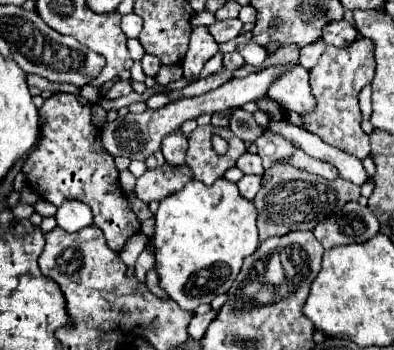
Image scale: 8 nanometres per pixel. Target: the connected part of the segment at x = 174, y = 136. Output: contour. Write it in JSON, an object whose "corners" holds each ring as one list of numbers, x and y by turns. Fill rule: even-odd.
{"corners":[[180,130,168,134,162,140,162,154,170,166,182,166,184,164,186,148,188,148,188,138]]}

